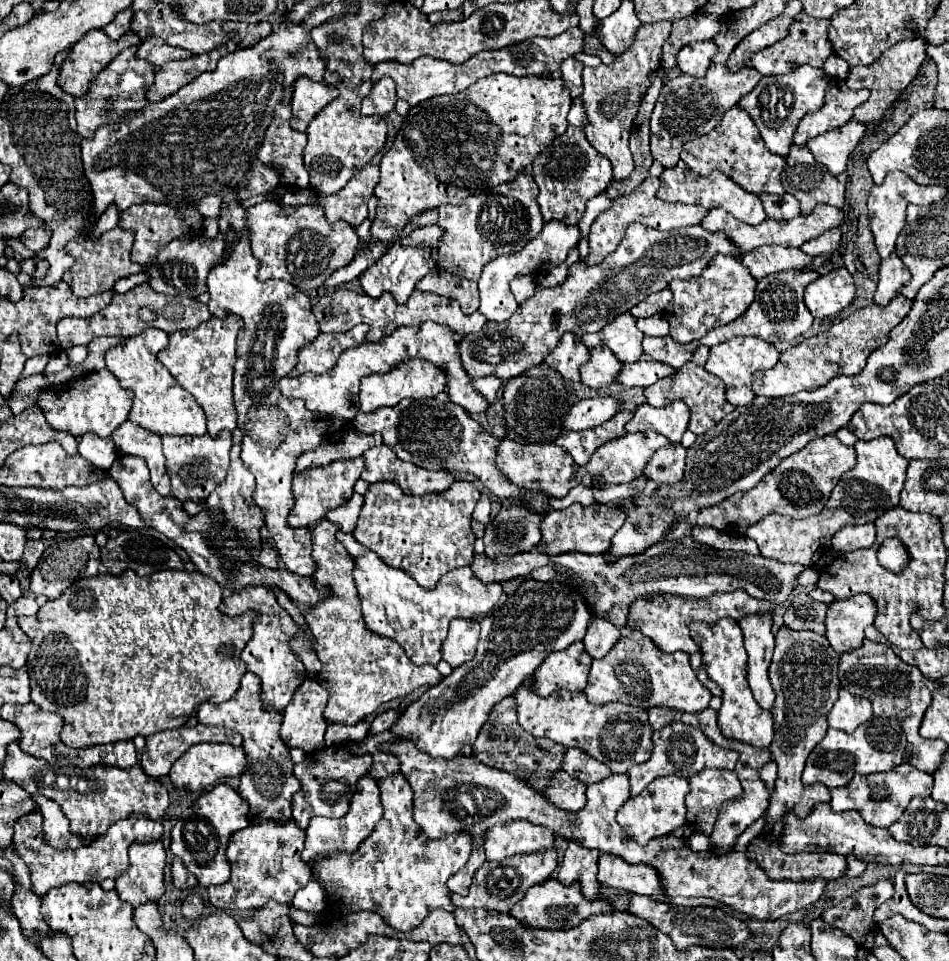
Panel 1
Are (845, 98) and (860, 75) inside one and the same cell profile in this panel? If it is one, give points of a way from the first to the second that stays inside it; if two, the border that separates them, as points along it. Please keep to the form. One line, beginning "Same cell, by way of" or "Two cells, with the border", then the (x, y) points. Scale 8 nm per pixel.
Two cells, with the border (845, 82), (850, 90), (866, 89), (870, 91), (868, 100), (854, 110), (853, 119)

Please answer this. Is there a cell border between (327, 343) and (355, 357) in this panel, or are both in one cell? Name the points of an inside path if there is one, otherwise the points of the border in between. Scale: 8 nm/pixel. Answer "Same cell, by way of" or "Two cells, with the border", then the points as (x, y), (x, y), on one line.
Two cells, with the border (290, 375), (296, 377), (306, 372), (325, 374), (336, 367), (338, 358), (346, 350), (358, 347), (367, 341)

